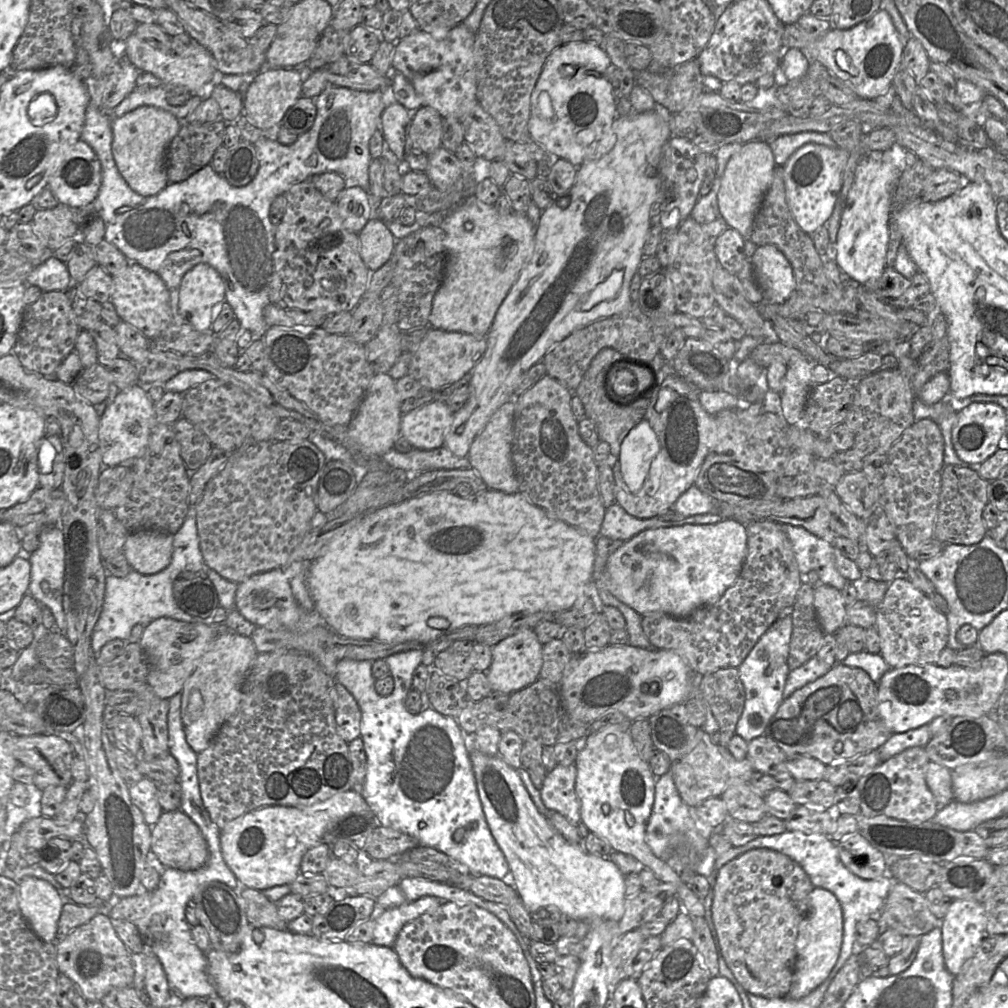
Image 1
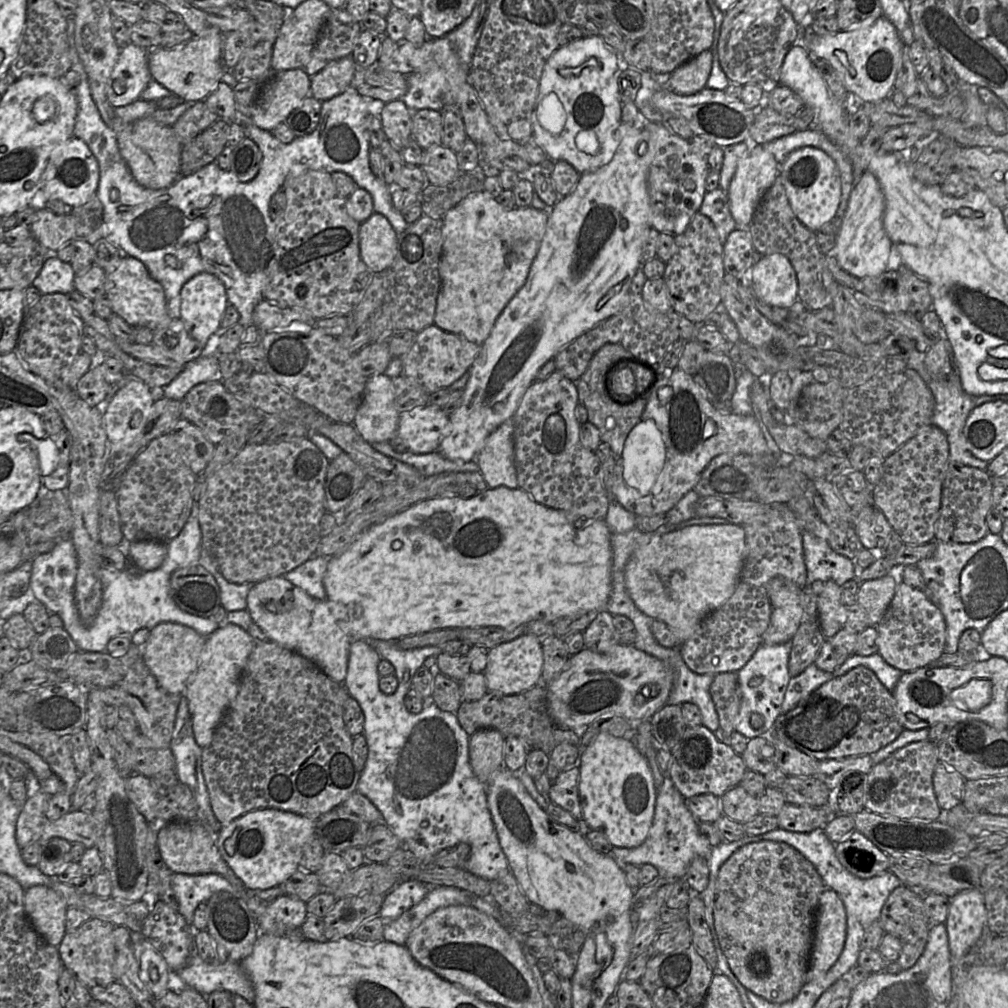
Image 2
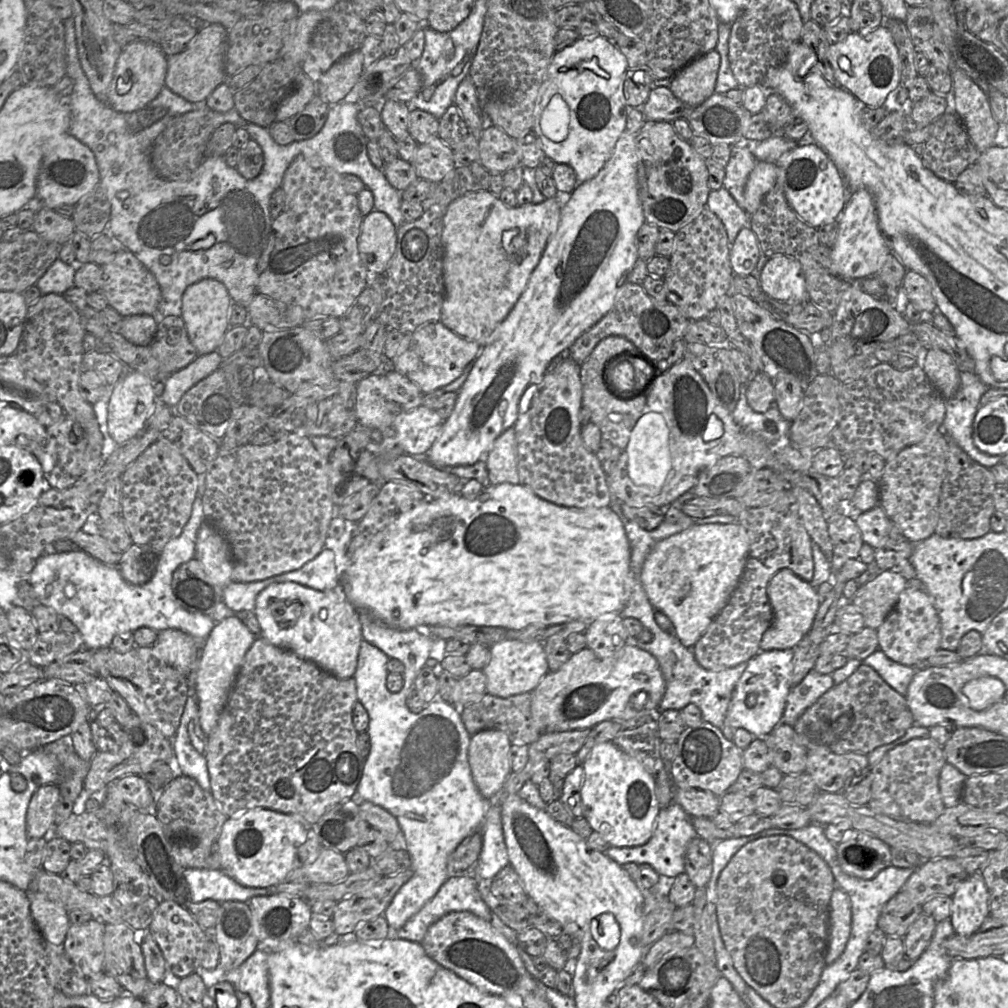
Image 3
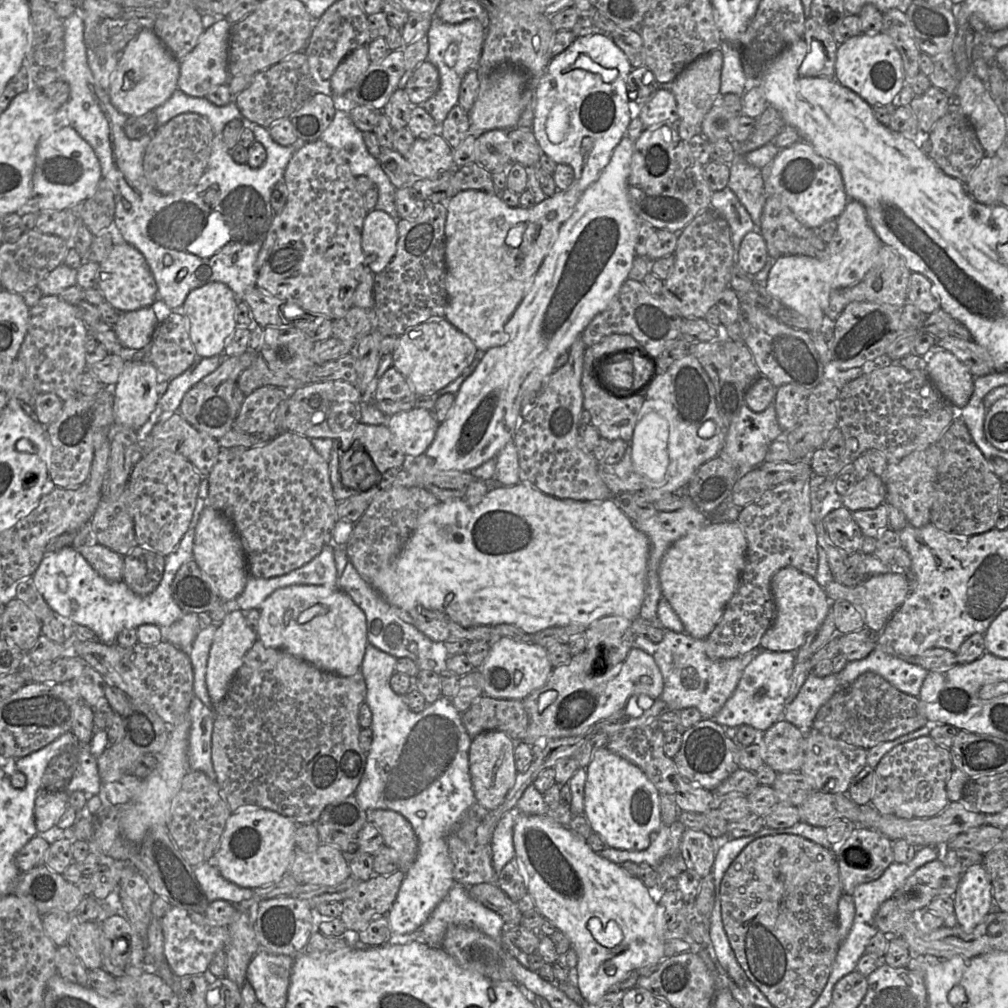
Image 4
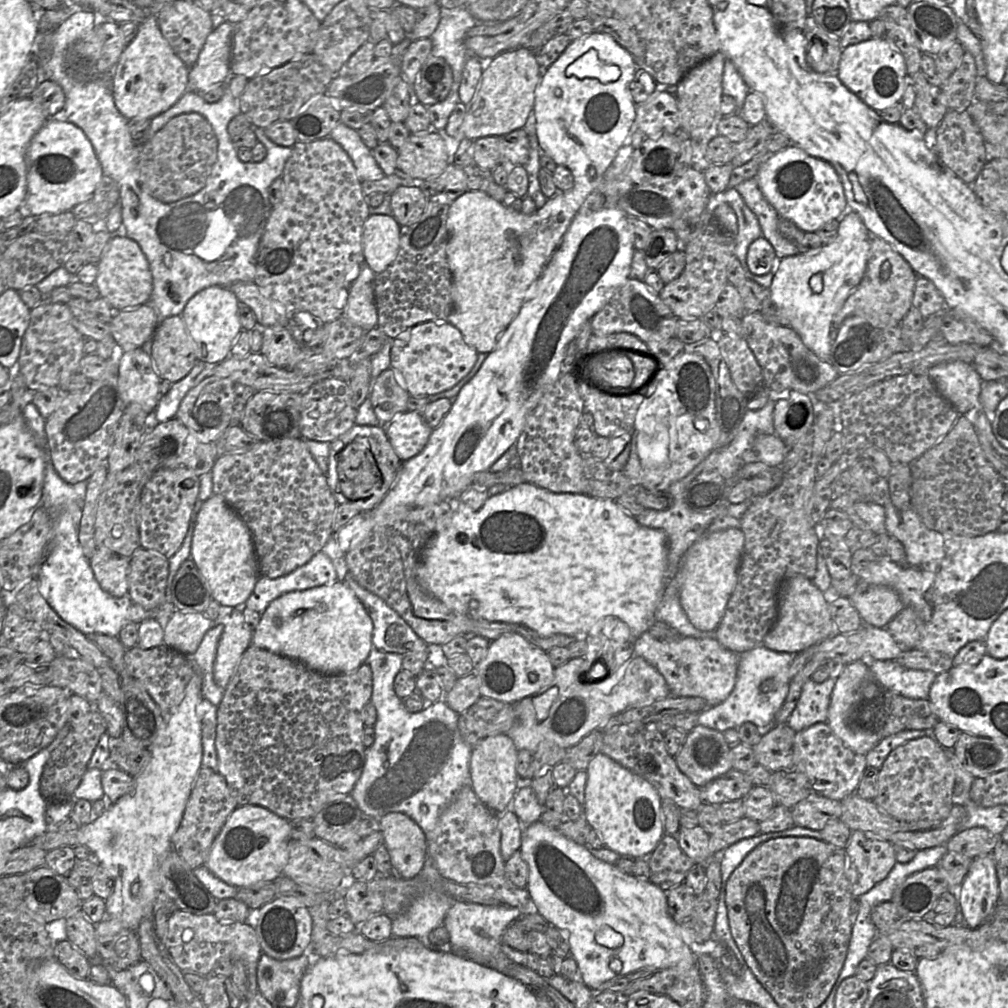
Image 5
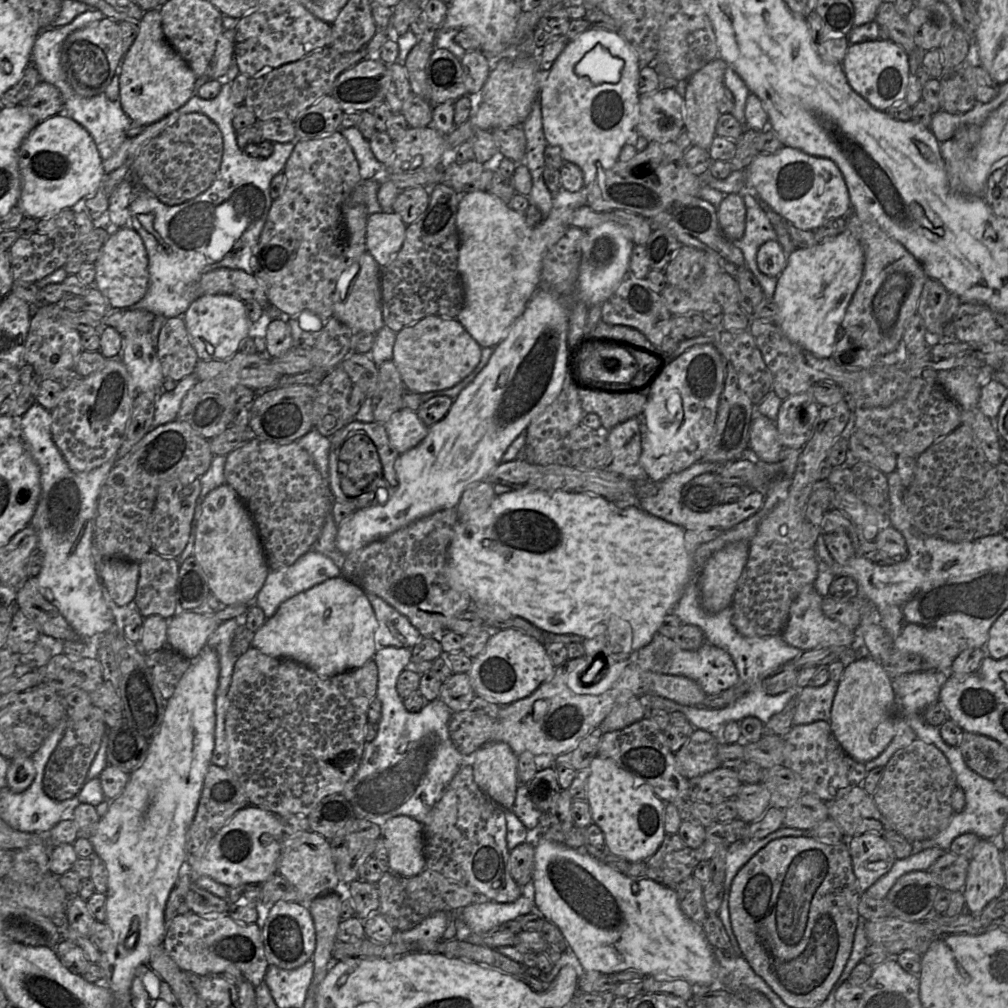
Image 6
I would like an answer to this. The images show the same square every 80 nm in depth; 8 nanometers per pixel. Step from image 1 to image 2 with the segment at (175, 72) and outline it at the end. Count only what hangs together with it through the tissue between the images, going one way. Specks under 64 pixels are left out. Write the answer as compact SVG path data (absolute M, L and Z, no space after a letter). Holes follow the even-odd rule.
M223 33L194 36L186 45L174 50L162 47L148 49L148 66L152 78L184 102L200 102L222 81Z

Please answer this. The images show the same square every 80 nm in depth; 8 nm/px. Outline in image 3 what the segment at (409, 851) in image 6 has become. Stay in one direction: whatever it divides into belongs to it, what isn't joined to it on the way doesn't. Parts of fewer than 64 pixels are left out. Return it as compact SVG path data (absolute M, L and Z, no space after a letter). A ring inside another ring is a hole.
M361 801L359 810L362 818L384 835L391 848L406 849L406 841L401 827L390 812L369 801Z

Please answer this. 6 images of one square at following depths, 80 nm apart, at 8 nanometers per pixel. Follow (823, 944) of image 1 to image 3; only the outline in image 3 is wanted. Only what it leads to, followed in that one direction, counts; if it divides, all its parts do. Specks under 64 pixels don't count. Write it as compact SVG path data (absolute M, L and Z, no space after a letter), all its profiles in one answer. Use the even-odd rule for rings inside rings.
M840 888L832 892L829 904L829 935L825 954L826 965L832 964L845 949L851 931L851 903Z

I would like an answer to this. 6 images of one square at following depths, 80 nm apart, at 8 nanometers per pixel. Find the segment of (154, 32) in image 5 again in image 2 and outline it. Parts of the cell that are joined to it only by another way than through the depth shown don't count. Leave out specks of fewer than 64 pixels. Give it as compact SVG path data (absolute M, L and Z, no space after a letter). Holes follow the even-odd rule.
M133 43L122 47L106 85L110 105L113 108L122 107L141 98L152 79L148 66L148 49Z

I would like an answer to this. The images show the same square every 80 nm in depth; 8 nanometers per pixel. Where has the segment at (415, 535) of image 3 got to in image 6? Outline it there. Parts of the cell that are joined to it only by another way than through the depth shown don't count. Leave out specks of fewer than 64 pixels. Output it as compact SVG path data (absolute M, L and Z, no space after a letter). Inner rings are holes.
M513 488L510 492L496 495L478 517L460 518L448 548L445 567L447 581L455 591L467 594L473 602L500 605L512 615L527 620L543 632L590 638L599 633L607 633L606 621L613 616L619 617L626 622L626 629L615 627L608 635L608 640L609 645L612 645L616 651L624 653L634 653L651 642L665 616L672 613L674 606L680 600L694 572L692 557L685 548L684 530L680 526L653 516L640 506L622 508L615 502L596 494L528 488Z

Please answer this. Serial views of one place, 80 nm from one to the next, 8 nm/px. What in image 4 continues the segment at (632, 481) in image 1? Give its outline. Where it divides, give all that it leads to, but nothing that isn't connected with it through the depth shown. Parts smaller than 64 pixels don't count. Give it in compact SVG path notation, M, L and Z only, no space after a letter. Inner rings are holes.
M649 413L637 421L631 440L635 472L662 481L669 465L668 440L668 422L659 414Z

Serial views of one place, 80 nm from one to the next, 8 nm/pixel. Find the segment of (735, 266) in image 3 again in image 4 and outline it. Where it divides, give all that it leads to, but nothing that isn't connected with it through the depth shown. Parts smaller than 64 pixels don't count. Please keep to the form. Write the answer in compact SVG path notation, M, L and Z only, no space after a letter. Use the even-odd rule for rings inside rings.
M758 230L747 233L740 245L737 264L748 275L754 276L769 259L766 242Z

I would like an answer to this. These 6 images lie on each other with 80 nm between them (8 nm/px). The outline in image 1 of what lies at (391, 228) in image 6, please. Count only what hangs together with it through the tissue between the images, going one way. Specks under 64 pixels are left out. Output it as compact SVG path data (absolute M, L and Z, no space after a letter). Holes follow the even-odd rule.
M370 219L359 232L360 255L366 266L371 271L382 267L391 258L396 241L384 221Z

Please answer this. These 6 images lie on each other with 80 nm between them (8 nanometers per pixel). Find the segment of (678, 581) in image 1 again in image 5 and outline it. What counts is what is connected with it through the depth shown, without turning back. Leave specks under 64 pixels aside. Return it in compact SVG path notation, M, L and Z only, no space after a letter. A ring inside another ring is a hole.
M741 528L708 533L697 540L683 556L679 570L679 599L692 625L700 631L713 631L722 621L728 601L738 583L745 546Z

